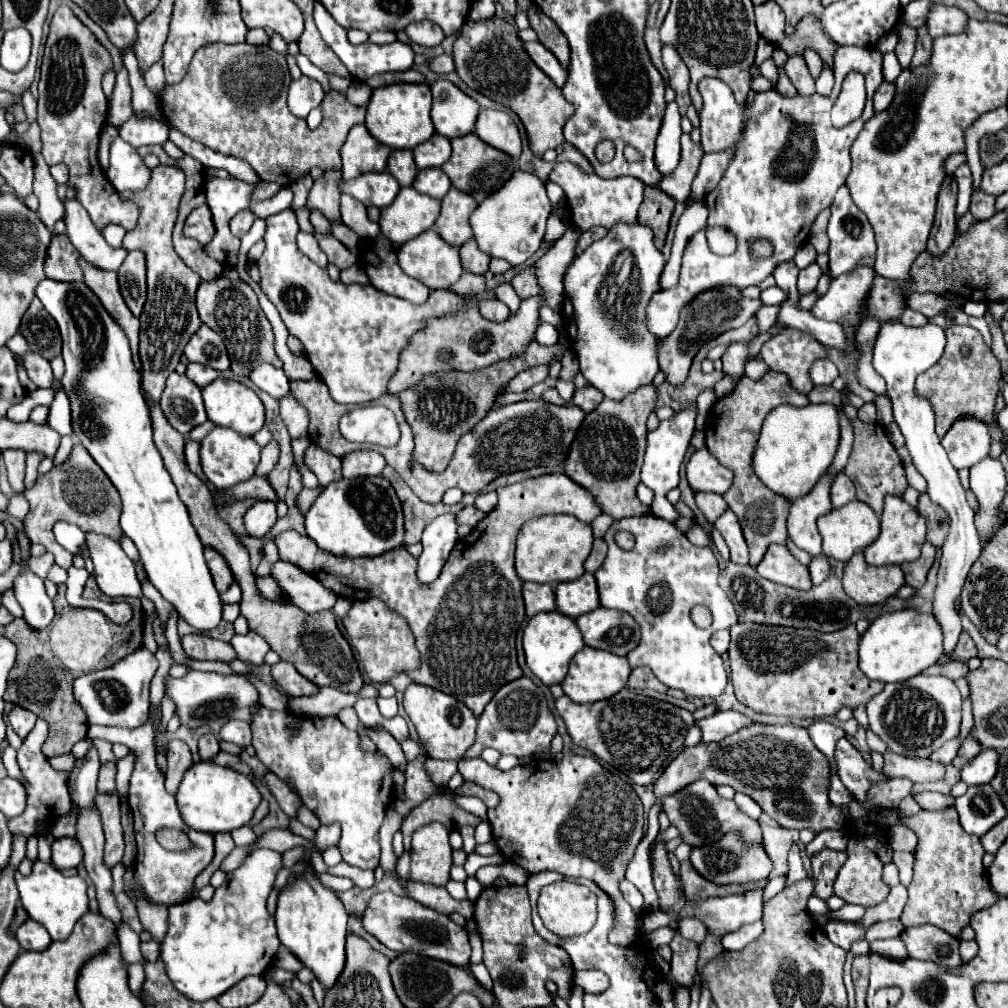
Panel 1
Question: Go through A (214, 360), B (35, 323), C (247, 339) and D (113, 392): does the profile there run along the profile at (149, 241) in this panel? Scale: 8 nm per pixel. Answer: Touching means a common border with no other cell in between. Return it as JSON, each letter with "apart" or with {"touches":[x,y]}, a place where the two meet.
{"A":{"touches":[191,337]},"B":"apart","C":{"touches":[195,304]},"D":{"touches":[142,391]}}

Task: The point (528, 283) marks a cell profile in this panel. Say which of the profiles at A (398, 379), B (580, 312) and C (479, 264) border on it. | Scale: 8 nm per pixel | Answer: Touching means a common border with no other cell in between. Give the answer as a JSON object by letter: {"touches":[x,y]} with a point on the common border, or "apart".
{"A":{"touches":[530,296]},"B":"apart","C":"apart"}

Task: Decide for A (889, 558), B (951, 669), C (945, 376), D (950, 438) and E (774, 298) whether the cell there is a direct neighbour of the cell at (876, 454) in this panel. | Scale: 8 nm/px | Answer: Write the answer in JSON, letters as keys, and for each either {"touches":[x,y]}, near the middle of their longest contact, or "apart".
{"A":{"touches":[885,497]},"B":"apart","C":"apart","D":"apart","E":"apart"}

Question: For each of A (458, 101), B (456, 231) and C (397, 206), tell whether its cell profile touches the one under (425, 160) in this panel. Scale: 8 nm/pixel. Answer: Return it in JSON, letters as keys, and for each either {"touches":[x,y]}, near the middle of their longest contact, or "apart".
{"A":{"touches":[442,135]},"B":"apart","C":"apart"}

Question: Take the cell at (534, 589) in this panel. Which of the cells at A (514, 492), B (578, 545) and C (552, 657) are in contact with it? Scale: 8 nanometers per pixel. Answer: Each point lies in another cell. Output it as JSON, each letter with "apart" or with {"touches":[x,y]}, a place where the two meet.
{"A":{"touches":[522,599]},"B":{"touches":[538,582]},"C":{"touches":[542,612]}}

